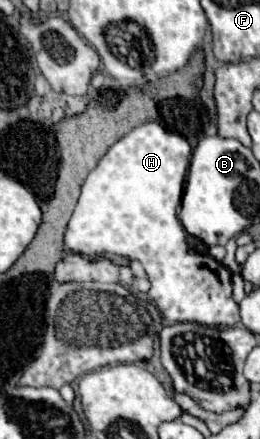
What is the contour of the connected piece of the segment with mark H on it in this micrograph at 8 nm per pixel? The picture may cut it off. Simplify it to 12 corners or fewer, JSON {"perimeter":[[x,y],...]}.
{"perimeter":[[155,121],[85,179],[65,253],[141,261],[169,323],[239,323],[177,217],[189,143]]}

